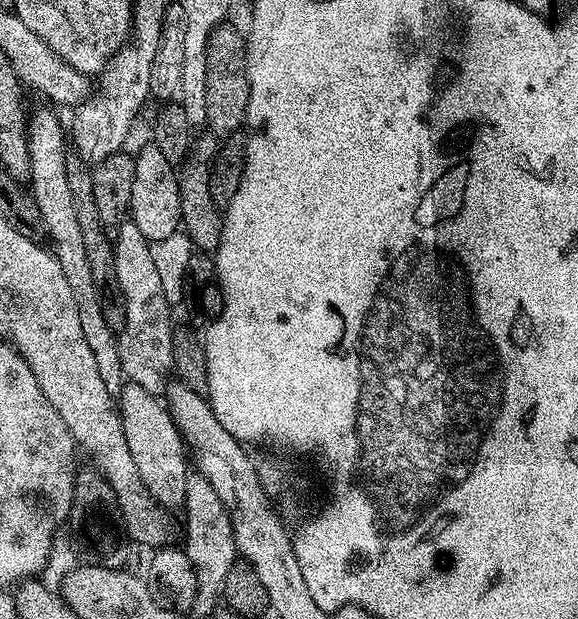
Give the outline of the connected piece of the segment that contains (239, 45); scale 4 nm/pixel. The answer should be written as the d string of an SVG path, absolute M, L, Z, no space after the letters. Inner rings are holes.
M231 22L217 25L209 34L205 74L209 78L209 86L205 86L205 94L207 95L206 127L212 128L219 138L226 138L238 133L244 127L249 106L247 42L244 33L238 32Z

